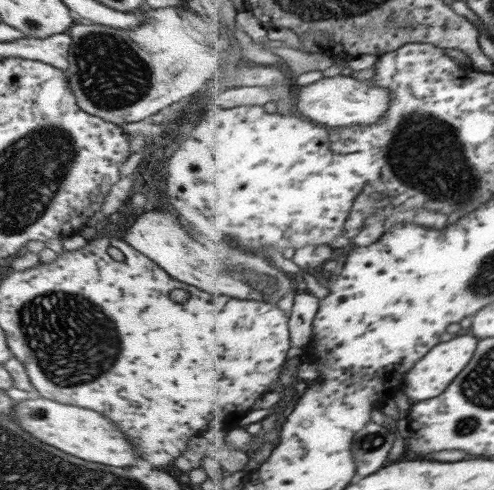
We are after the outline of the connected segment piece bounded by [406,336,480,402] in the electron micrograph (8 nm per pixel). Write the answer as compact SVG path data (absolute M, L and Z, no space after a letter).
M460 336L456 340L444 342L440 346L436 346L436 350L432 350L432 354L428 354L428 358L424 358L424 362L420 362L420 366L416 366L416 370L412 370L412 374L408 374L408 394L414 400L424 401L439 397L440 394L446 392L446 388L466 370L466 366L472 362L476 350L478 350L477 336Z

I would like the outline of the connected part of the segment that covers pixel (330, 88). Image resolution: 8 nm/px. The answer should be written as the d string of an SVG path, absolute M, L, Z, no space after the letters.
M342 74L323 77L309 86L299 87L297 96L297 106L303 115L328 128L374 124L389 113L392 101L388 89Z

